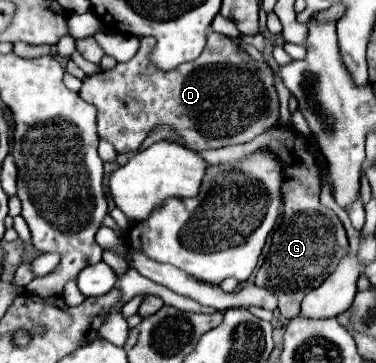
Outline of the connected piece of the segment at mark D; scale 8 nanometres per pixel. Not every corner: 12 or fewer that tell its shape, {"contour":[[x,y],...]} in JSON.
{"contour":[[210,32],[162,72],[154,38],[82,80],[98,136],[136,152],[170,124],[200,152],[278,122],[274,72]]}

